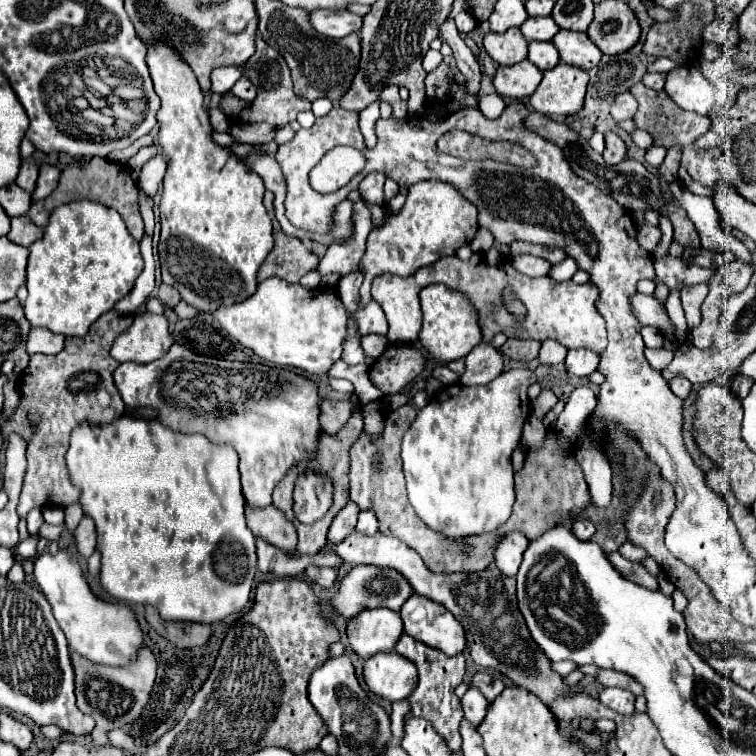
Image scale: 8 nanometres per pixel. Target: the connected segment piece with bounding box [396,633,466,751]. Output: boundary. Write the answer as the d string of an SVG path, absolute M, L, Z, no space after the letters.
M402 633L398 643L396 643L396 653L400 653L402 657L410 659L416 667L418 667L418 687L412 691L412 695L406 699L410 703L410 713L408 717L422 717L428 719L436 731L440 735L444 735L444 739L448 741L448 745L454 751L460 751L460 721L462 721L462 705L458 695L454 693L454 689L462 683L462 677L466 673L466 661L464 655L456 655L456 657L448 657L444 653L440 653L438 649L432 649L428 645L424 645L422 641L412 639L410 635Z

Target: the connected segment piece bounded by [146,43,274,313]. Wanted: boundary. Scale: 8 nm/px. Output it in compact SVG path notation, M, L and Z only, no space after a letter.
M158 43L148 47L146 63L154 81L154 91L160 97L162 105L158 111L158 143L168 161L164 177L164 193L160 199L160 269L162 283L174 285L182 299L196 307L202 313L216 311L226 305L240 303L256 293L256 275L268 253L272 251L272 223L262 205L264 181L260 175L236 157L230 149L220 147L212 141L212 125L208 119L208 109L204 107L204 95L192 73L192 69L178 57L178 53L166 45Z

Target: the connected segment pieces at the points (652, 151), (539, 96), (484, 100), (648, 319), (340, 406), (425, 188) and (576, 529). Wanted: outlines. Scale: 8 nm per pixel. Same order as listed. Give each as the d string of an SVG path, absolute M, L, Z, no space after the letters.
M650 147L646 151L646 161L652 165L652 167L660 167L662 161L664 161L664 155L666 155L666 149L664 147Z
M558 63L554 69L542 73L542 81L532 93L530 105L534 107L534 111L548 117L574 115L582 109L586 85L586 71L566 63Z
M496 93L483 96L480 95L478 100L479 109L488 119L498 118L506 107L503 98Z
M644 293L634 295L632 309L642 325L654 325L662 333L674 333L674 325L670 323L666 309L656 301L654 295L644 295Z
M323 400L320 409L322 430L330 435L336 435L351 416L354 405L352 401Z
M420 181L412 185L400 213L388 215L386 223L380 229L372 229L368 235L368 247L360 261L360 271L364 273L360 288L362 306L372 299L370 289L374 277L382 273L408 277L416 269L436 263L444 255L454 255L458 247L468 245L478 231L476 215L476 207L448 183Z
M578 517L578 519L574 519L574 523L572 523L572 533L574 533L580 541L590 541L590 537L596 533L596 525L594 525L592 521L588 521L588 519Z

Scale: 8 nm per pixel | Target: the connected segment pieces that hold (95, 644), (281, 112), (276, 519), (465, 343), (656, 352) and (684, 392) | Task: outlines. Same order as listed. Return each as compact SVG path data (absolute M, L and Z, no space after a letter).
M60 549L56 555L50 555L48 551L38 555L34 561L34 579L52 605L52 613L72 651L100 665L118 667L136 661L140 649L146 645L146 635L136 619L136 613L124 603L108 603L96 597L78 559L68 549Z
M262 37L256 39L256 53L248 59L248 63L244 65L244 71L242 71L244 77L248 77L252 81L252 85L258 89L258 95L256 99L244 107L240 111L240 121L242 123L270 123L272 127L280 129L284 125L288 125L290 121L296 119L296 115L300 111L310 111L312 103L306 101L306 99L298 99L292 91L292 79L290 79L290 69L284 61L284 57L272 49Z
M246 505L246 523L256 537L266 539L286 553L296 551L296 527L292 527L292 523L288 523L284 513L276 511L276 507L268 505L262 509L252 509Z
M436 283L436 285L428 285L420 291L420 305L422 305L422 313L424 313L424 325L418 335L418 341L432 359L436 359L440 363L464 359L472 351L472 347L482 341L474 307L468 303L468 299L464 295Z
M660 347L660 349L646 349L644 355L646 355L648 363L650 363L656 371L662 371L662 369L672 361L672 357L674 357L672 351L662 349L662 347Z
M676 377L676 379L672 379L672 381L670 381L670 387L672 387L674 395L676 395L676 397L680 397L680 399L688 399L688 397L692 395L692 385L688 383L688 379Z

